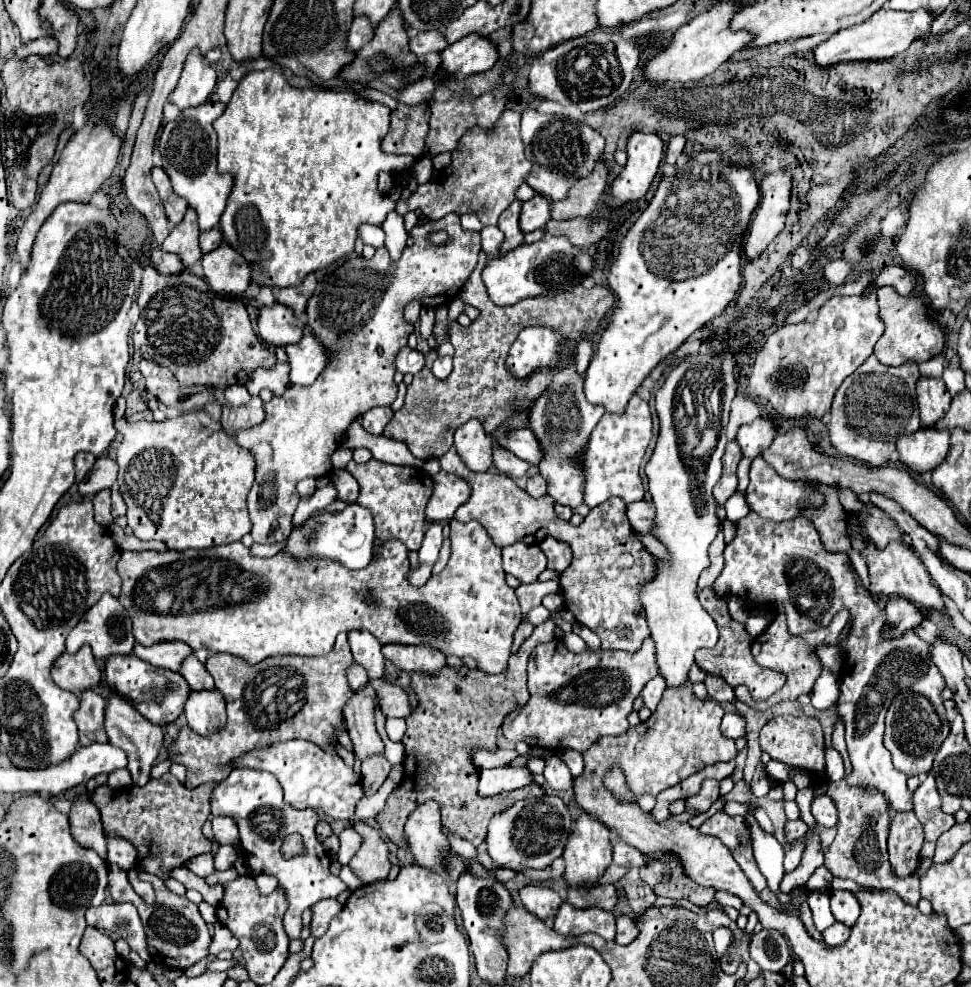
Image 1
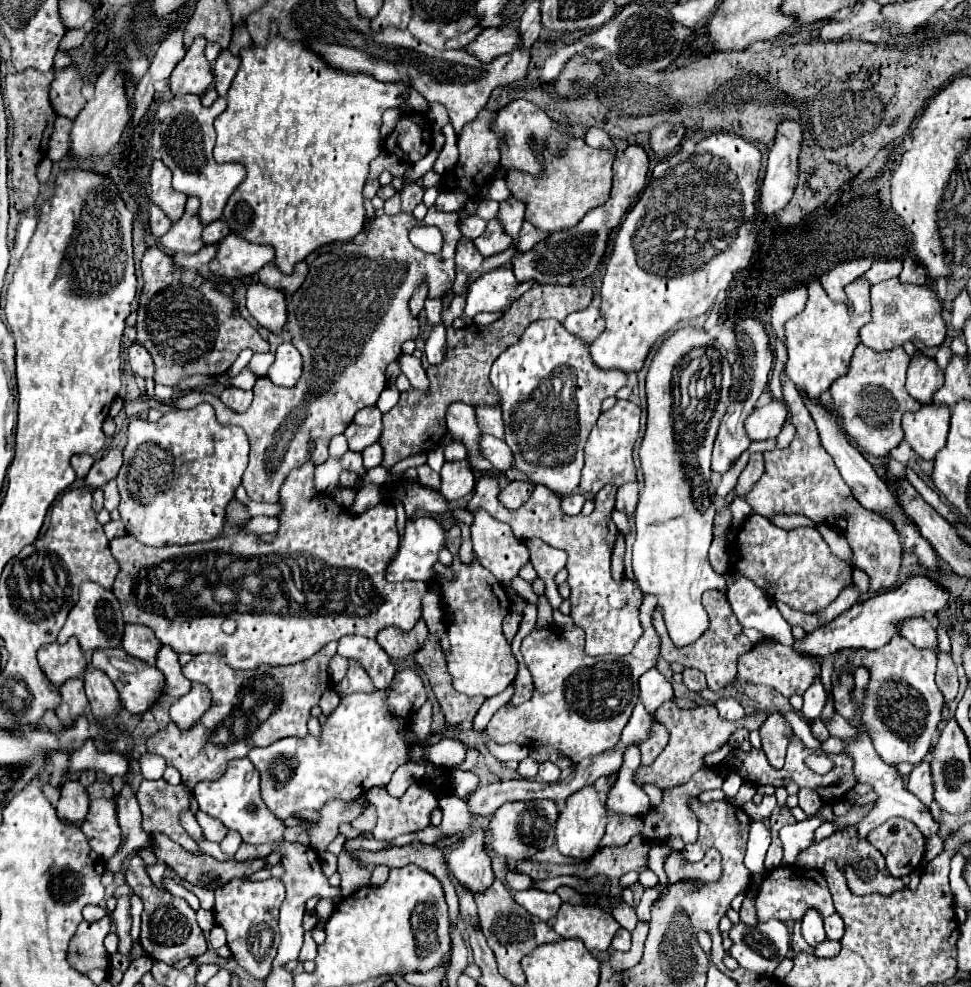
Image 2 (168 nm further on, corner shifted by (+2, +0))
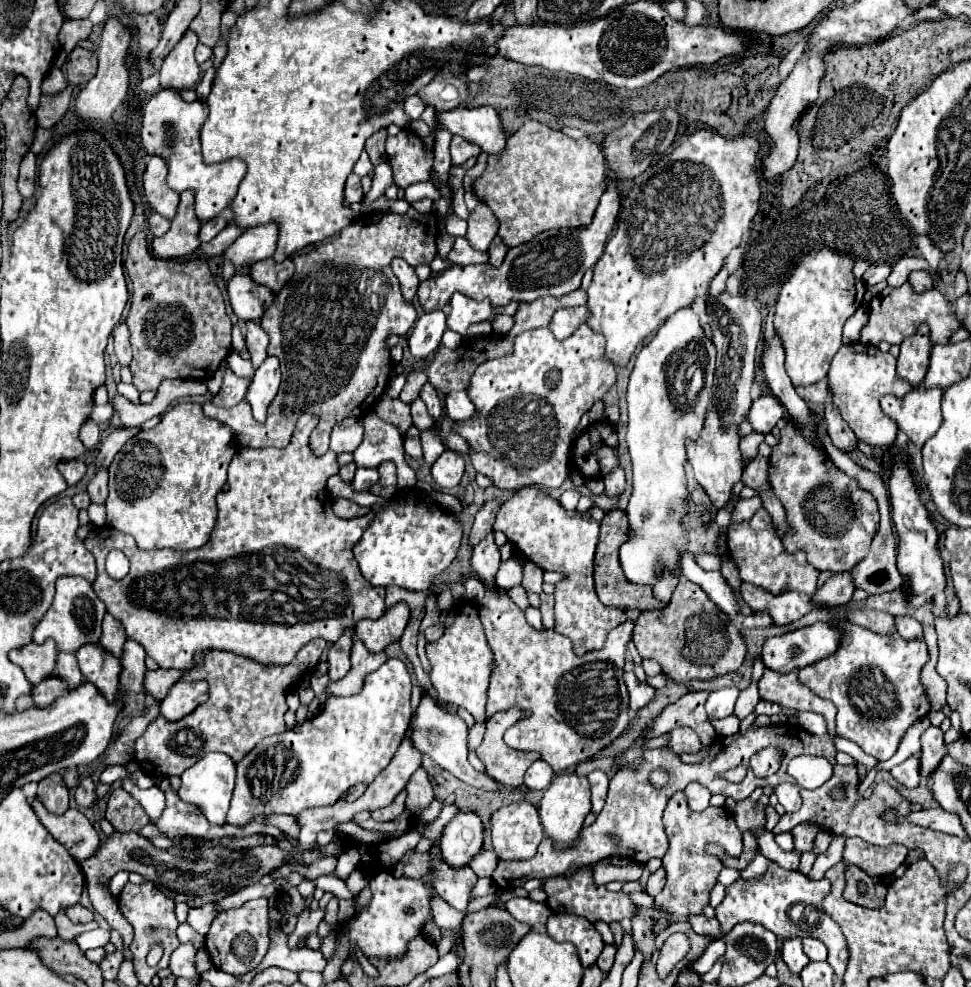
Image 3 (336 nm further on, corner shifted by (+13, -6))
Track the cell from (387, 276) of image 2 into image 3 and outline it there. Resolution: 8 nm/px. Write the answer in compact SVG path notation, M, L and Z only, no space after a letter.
M410 208L404 216L392 212L370 212L358 216L352 226L340 232L340 236L322 242L310 252L298 254L294 258L296 272L292 280L276 294L274 304L268 308L268 312L264 312L264 318L260 322L260 326L270 336L268 354L276 356L282 368L282 386L268 406L266 422L258 422L252 418L248 400L242 400L234 408L218 408L206 402L202 404L204 414L230 426L234 444L238 448L284 448L290 444L290 436L296 428L298 418L302 414L314 414L318 418L318 426L312 430L310 444L316 456L324 456L328 452L330 432L334 424L342 422L348 416L366 416L388 386L392 358L386 350L386 338L390 334L406 334L402 332L402 300L398 300L398 280L390 266L392 260L404 258L410 266L430 264L436 258L436 238L438 216L434 212L420 214L414 208Z

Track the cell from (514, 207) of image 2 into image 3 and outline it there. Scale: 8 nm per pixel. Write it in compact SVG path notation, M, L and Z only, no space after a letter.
M480 202L468 218L468 236L466 238L476 250L488 250L494 236L498 234L498 226L500 224L494 212L488 208L488 204Z

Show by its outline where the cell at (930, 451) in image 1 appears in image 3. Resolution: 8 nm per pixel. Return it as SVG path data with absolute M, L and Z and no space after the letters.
M914 388L904 398L884 396L882 410L906 432L908 440L922 448L926 440L940 428L940 388Z

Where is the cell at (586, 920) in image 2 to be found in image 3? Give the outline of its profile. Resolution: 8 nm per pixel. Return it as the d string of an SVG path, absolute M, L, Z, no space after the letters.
M552 914L548 918L548 936L556 942L572 942L584 968L594 964L604 948L604 940L594 924L576 914Z

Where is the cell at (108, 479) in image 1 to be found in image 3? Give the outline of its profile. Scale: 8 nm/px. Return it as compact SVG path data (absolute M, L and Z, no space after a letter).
M120 428L114 430L106 436L106 440L102 442L98 456L96 456L96 470L100 468L108 468L110 462L114 460L114 456L120 452L120 448L126 444L126 440L130 440L132 436L136 436L138 428Z

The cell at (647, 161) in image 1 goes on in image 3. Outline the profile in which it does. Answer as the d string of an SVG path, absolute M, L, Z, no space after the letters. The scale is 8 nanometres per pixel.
M606 178L606 192L600 198L600 204L594 212L594 220L590 226L580 228L558 228L546 230L540 236L514 246L508 250L504 264L500 268L492 264L472 264L472 266L450 266L440 274L432 274L418 288L418 298L424 312L442 310L454 292L462 292L474 300L488 298L492 306L506 306L510 300L516 302L534 302L542 296L562 296L580 288L580 280L588 268L594 268L598 258L604 252L606 236L616 224L616 216L620 210L620 188L618 182Z

